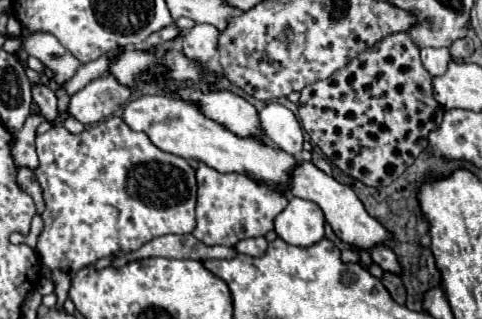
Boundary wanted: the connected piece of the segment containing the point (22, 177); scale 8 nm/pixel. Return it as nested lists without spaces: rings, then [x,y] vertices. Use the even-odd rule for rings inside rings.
[[[19,168],[17,172],[17,184],[35,200],[35,206],[37,206],[37,212],[43,212],[45,210],[45,202],[43,202],[43,194],[41,194],[41,186],[33,174],[31,168]]]

